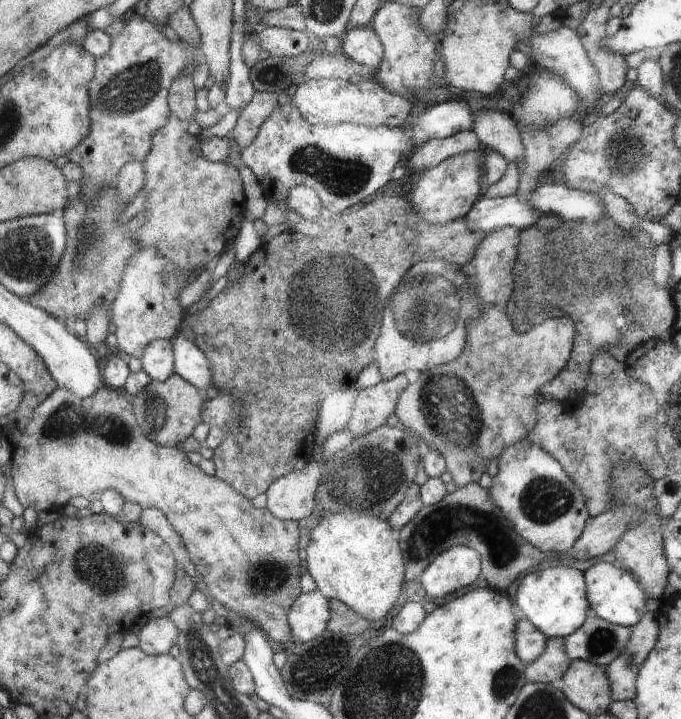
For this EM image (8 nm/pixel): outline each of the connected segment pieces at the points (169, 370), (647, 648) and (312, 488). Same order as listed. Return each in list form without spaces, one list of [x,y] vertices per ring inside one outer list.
[[[160,339],[150,345],[141,359],[143,370],[152,376],[153,380],[166,382],[176,371],[176,354],[174,341]]]
[[[648,611],[638,625],[630,627],[632,640],[622,652],[606,667],[613,687],[613,699],[616,701],[632,701],[635,697],[635,680],[656,644],[659,635],[659,624],[652,611]]]
[[[314,460],[305,470],[295,471],[274,482],[270,486],[267,510],[278,519],[288,521],[300,521],[312,516],[324,468],[324,460]]]

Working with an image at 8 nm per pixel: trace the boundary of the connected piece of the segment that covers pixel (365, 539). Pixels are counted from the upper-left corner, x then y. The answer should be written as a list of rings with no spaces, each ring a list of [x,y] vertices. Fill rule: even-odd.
[[[323,514],[324,519],[310,532],[305,560],[307,572],[312,575],[319,591],[326,599],[336,599],[345,603],[362,618],[379,620],[396,604],[402,584],[404,584],[404,564],[398,546],[398,533],[394,534],[386,519],[367,514]]]

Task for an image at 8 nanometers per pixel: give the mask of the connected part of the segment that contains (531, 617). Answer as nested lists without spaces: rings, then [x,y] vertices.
[[[566,563],[530,573],[517,586],[516,610],[546,637],[565,639],[585,624],[590,608],[588,588],[582,567]]]

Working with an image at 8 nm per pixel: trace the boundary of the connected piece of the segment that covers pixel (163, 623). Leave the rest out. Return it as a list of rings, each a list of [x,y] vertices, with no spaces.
[[[169,617],[154,618],[148,622],[139,635],[139,648],[146,654],[170,654],[170,648],[178,643],[181,629]]]

